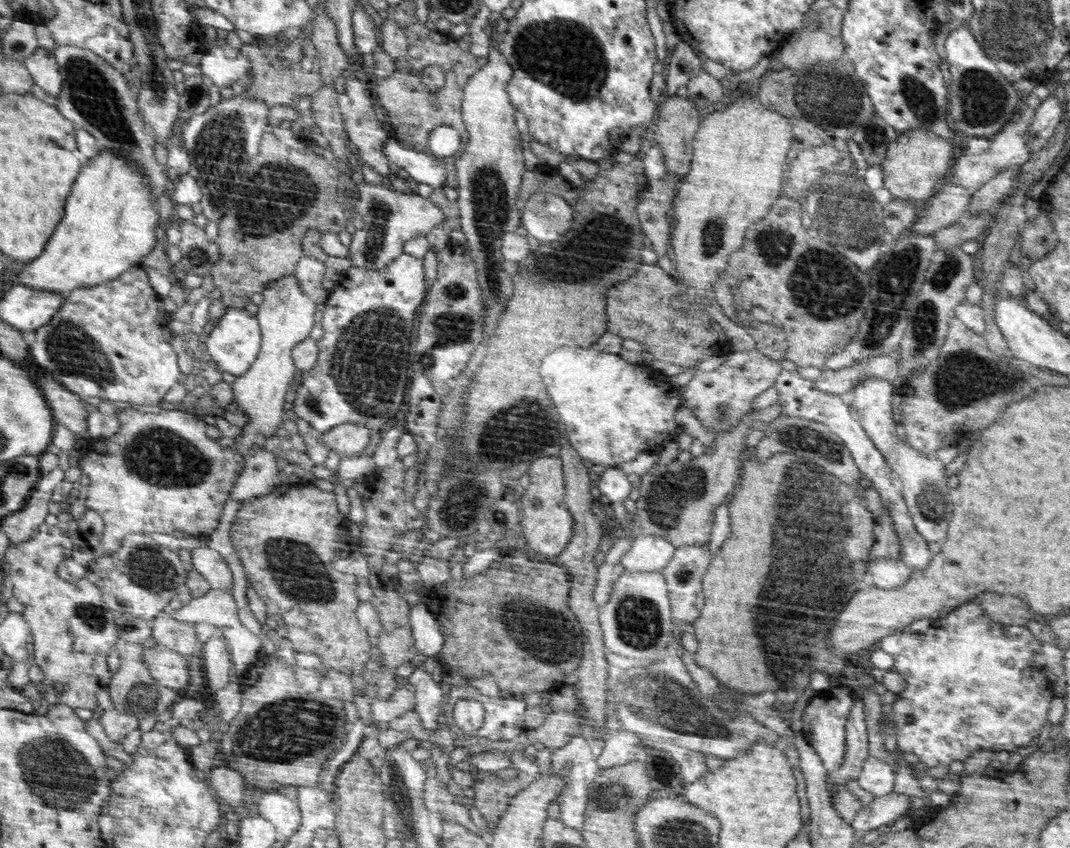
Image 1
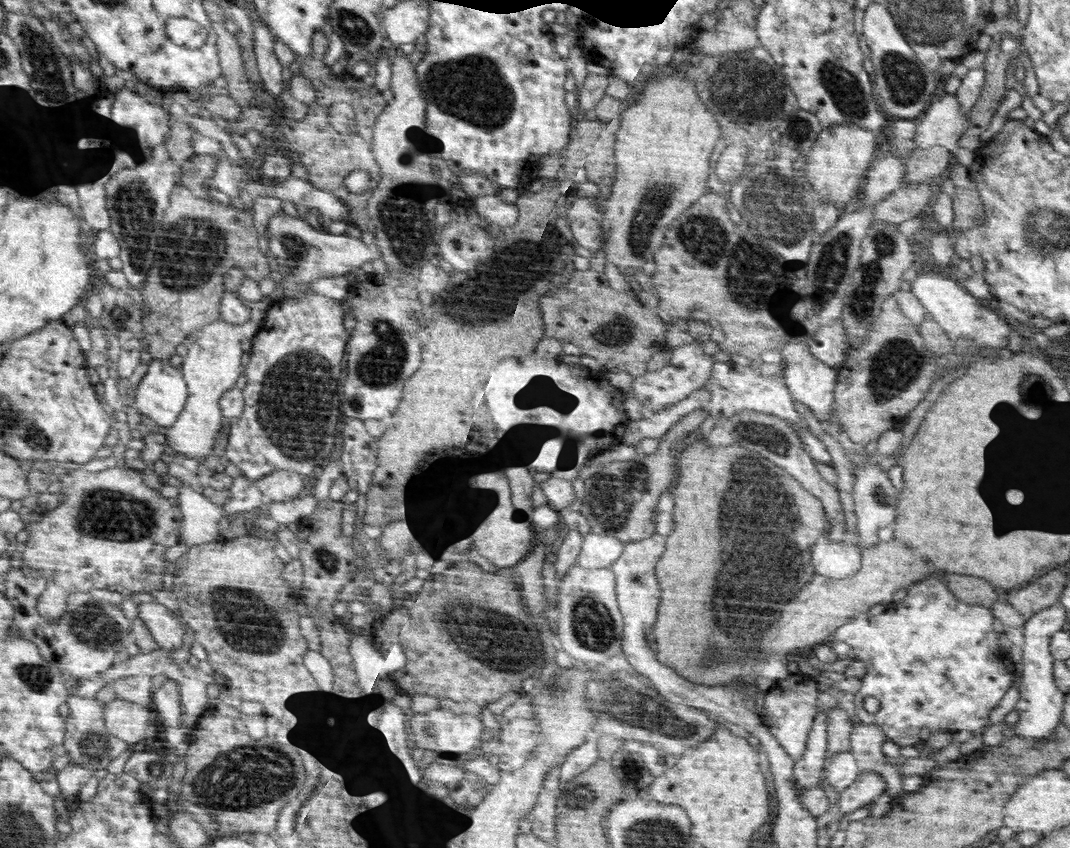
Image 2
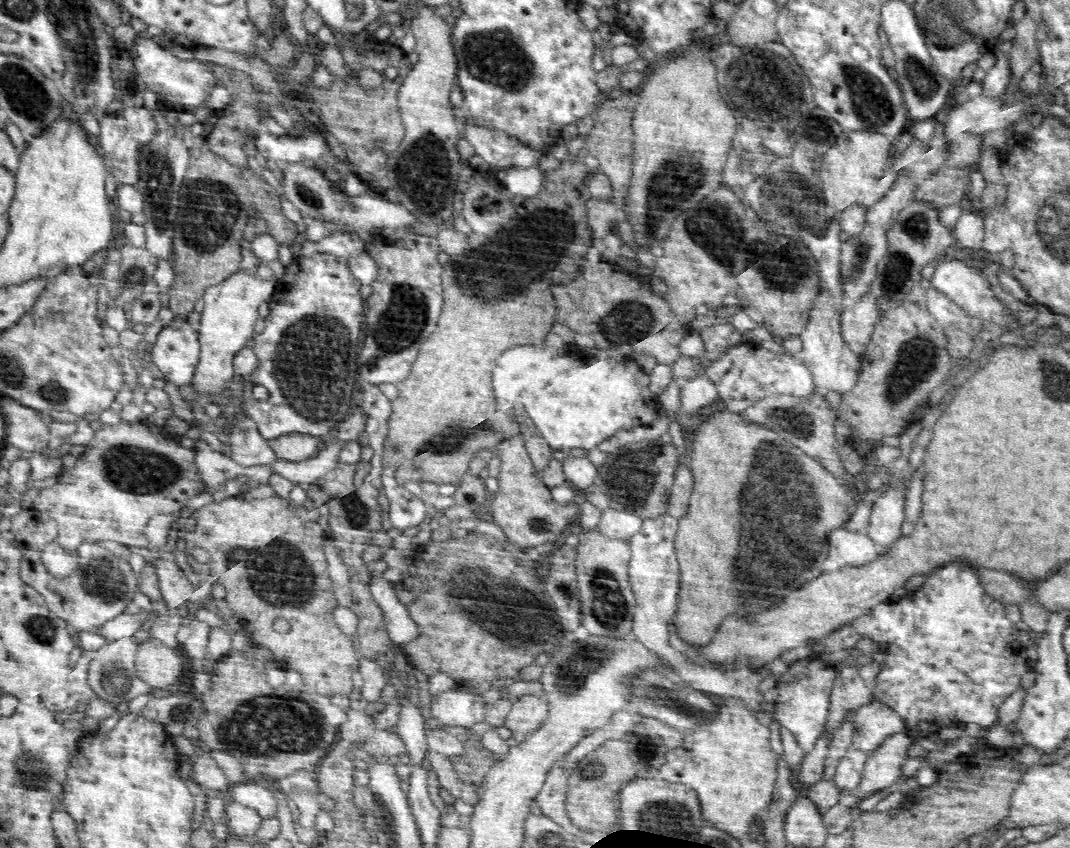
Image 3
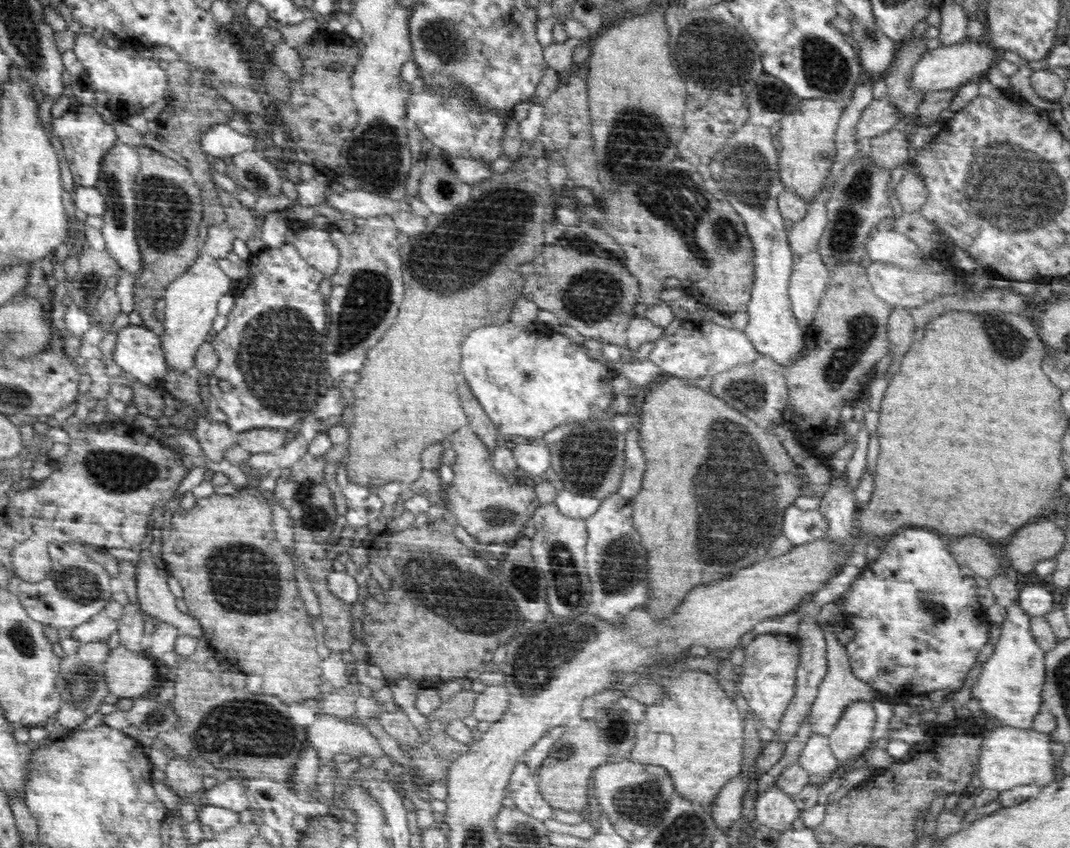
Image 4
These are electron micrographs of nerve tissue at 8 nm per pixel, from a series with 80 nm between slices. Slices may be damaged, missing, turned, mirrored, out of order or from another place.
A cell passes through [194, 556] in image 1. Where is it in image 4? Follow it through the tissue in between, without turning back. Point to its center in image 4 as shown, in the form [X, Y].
[153, 593]

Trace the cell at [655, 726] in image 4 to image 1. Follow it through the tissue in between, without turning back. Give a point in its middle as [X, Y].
[755, 795]

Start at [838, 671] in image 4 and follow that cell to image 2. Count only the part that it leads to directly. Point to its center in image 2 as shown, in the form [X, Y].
[866, 741]

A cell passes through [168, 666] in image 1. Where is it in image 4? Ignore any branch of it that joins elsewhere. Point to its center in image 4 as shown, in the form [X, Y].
[128, 674]

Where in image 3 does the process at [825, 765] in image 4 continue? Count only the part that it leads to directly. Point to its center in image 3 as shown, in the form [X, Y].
[850, 771]

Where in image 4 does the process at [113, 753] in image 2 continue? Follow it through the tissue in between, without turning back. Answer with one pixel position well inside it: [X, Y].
[81, 680]

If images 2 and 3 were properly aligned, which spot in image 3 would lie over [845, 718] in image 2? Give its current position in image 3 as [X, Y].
[857, 708]

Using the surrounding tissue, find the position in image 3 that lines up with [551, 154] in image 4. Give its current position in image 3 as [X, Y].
[595, 177]

